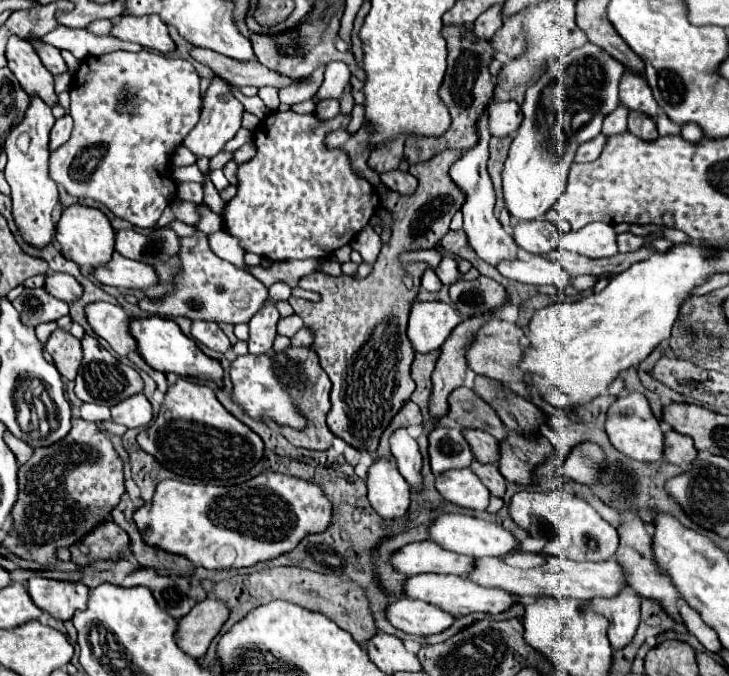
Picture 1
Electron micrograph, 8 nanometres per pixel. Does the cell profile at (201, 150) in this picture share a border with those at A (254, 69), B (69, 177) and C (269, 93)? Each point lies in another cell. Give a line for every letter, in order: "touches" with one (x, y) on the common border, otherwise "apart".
A: touches (223, 81)
B: touches (193, 127)
C: apart

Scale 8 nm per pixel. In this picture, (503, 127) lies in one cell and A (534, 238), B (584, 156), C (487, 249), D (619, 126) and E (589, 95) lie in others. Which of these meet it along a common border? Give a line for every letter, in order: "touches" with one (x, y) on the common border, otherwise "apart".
A: apart
B: apart
C: touches (487, 122)
D: apart
E: touches (521, 121)

